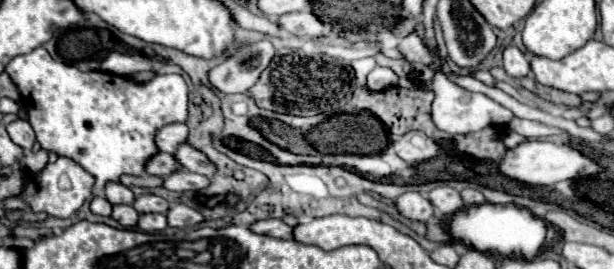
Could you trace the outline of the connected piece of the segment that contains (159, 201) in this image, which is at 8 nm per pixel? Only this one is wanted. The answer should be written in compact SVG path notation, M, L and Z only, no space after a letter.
M142 193L140 197L134 199L132 207L138 213L166 213L168 211L168 201L154 195L154 193Z

